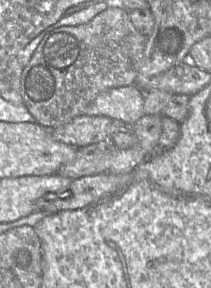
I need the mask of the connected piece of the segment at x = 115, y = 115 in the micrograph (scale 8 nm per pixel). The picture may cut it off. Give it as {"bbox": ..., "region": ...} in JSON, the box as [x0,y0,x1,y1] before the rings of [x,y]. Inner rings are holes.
{"bbox":[84,85,144,125],"region":[[[133,85],[112,88],[99,94],[84,110],[86,116],[106,116],[133,125],[144,113],[144,94]]]}

